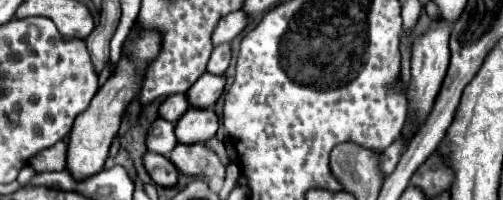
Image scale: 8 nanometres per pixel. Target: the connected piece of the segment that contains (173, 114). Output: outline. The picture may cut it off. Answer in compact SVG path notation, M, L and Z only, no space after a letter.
M172 94L160 106L160 116L168 122L176 122L190 108L186 94Z

